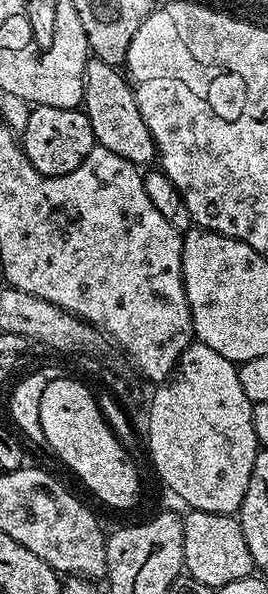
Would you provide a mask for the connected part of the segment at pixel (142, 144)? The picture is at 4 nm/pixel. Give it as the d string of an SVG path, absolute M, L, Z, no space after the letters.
M98 59L88 60L83 80L82 108L93 127L96 142L113 151L113 155L121 155L121 159L129 159L140 167L146 167L150 161L152 164L156 160L155 140L145 119L141 119L135 90L116 66Z

